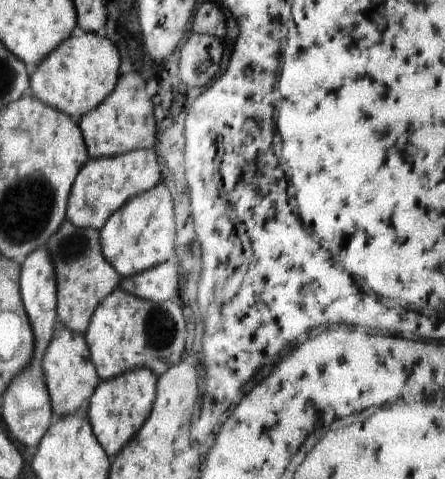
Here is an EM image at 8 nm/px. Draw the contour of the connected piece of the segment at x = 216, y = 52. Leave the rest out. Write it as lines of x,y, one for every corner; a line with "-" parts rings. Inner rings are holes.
190,34
178,52
178,74
188,86
204,86
222,60
222,42
208,34

